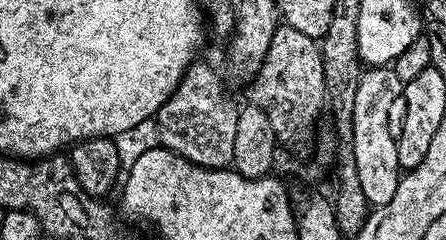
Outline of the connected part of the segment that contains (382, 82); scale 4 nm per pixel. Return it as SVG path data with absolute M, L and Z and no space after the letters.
M374 66L361 73L356 90L356 106L354 107L354 158L356 174L360 178L360 190L364 190L364 198L370 206L381 206L392 202L392 194L396 194L396 186L400 179L398 167L398 141L395 133L390 132L390 111L394 103L399 103L404 82L396 78L393 67Z

